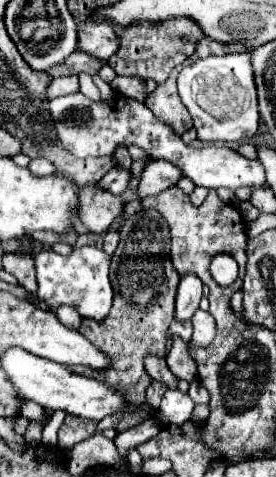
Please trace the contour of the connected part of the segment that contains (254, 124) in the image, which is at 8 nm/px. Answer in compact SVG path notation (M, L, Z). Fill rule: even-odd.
M249 52L203 58L183 68L179 74L179 96L193 118L193 128L201 142L237 142L255 136L259 128L257 92Z

